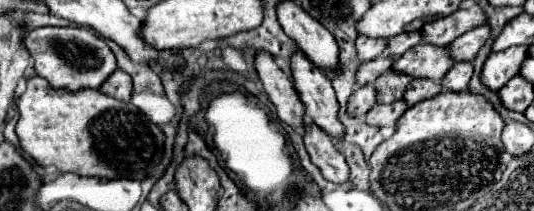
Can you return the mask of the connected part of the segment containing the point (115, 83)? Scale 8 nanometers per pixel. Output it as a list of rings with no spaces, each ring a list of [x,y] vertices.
[[[115,70],[99,88],[103,94],[107,96],[113,96],[121,102],[129,102],[131,100],[131,90],[133,90],[133,84],[131,84],[131,76],[123,70]]]

